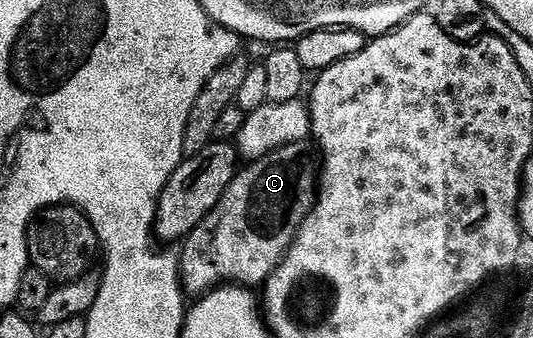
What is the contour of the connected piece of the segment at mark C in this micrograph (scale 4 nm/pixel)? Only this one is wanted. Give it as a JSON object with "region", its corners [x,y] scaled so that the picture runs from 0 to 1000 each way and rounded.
{"region":[[[578,417],[538,426],[501,462],[469,476],[462,491],[467,491],[462,503],[447,500],[439,512],[426,568],[418,568],[418,592],[411,592],[411,604],[396,615],[381,663],[373,663],[373,675],[366,675],[366,686],[358,686],[338,731],[340,855],[349,873],[394,870],[407,849],[424,840],[462,852],[488,849],[535,766],[535,751],[565,683],[565,666],[595,598],[598,456]]]}

